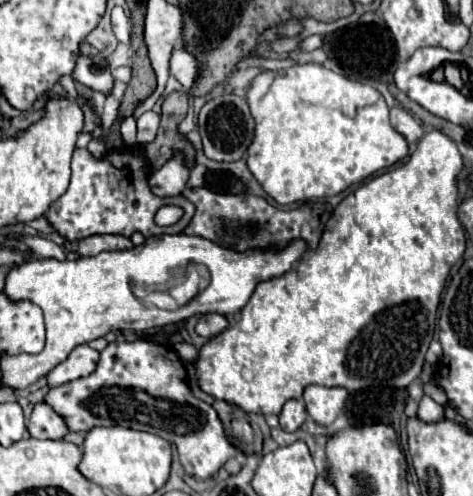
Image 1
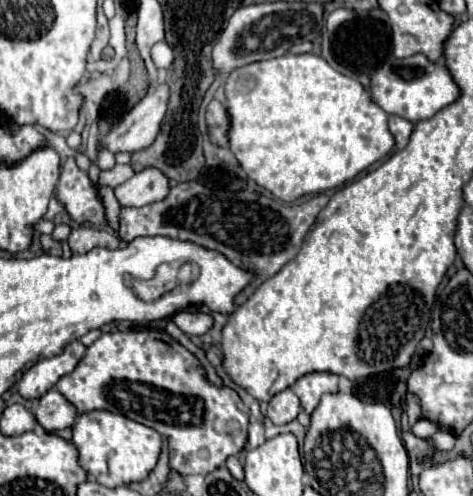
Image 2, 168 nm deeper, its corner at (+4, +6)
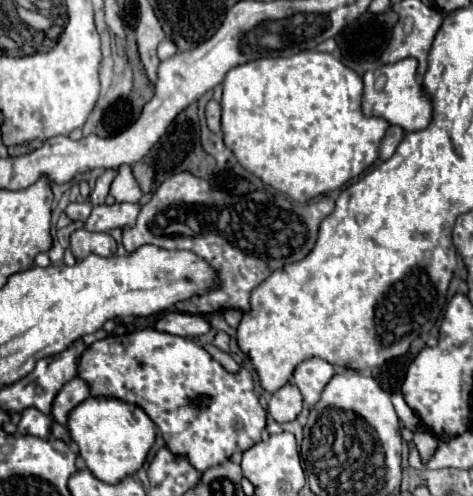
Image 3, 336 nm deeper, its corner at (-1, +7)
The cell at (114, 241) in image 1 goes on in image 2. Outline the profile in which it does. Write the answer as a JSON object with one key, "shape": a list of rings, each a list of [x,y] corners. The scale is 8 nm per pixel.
{"shape":[[[77,227],[71,231],[67,239],[73,253],[87,253],[95,247],[105,249],[117,249],[121,245],[119,237],[113,231],[107,229],[89,229],[89,227]]]}

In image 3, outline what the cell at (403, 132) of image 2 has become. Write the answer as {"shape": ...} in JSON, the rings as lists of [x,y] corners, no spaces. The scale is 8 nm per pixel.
{"shape":[[[390,126],[384,140],[382,140],[382,146],[380,146],[380,158],[388,160],[396,152],[402,138],[404,138],[404,130],[400,126]]]}

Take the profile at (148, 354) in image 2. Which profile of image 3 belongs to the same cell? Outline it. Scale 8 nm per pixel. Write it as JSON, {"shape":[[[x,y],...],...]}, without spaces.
{"shape":[[[154,328],[136,330],[124,336],[108,334],[104,340],[88,346],[78,362],[78,378],[88,384],[90,396],[94,398],[118,398],[142,408],[160,428],[170,452],[188,458],[198,472],[220,466],[232,454],[246,452],[258,444],[266,426],[266,410],[254,394],[254,382],[248,370],[242,368],[238,374],[230,374],[200,344]]]}

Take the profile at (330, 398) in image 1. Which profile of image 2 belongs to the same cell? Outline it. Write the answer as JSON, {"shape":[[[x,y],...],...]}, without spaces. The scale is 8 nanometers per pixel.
{"shape":[[[307,373],[291,385],[293,393],[301,399],[301,405],[307,413],[311,413],[323,393],[335,393],[337,389],[337,375],[335,373]]]}

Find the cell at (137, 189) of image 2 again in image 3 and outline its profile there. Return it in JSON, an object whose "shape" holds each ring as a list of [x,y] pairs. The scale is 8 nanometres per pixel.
{"shape":[[[116,202],[112,206],[94,204],[92,214],[86,220],[86,230],[106,232],[106,230],[112,230],[112,228],[132,226],[136,222],[138,214],[140,214],[140,208],[142,208],[142,204],[138,204],[138,202],[134,202],[134,204]]]}

